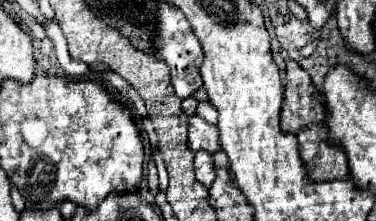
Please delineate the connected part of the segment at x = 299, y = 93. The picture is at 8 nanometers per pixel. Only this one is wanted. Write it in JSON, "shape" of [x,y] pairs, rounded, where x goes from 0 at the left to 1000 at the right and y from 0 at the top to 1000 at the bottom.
{"shape":[[[763,276],[758,448],[747,484],[747,575],[763,602],[790,602],[801,575],[864,538],[864,475],[854,466],[838,385],[816,321],[790,276]]]}

